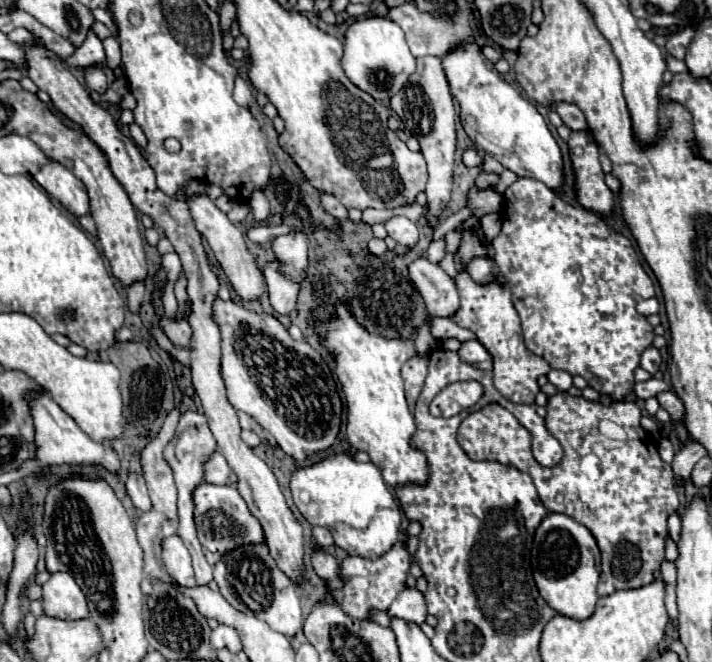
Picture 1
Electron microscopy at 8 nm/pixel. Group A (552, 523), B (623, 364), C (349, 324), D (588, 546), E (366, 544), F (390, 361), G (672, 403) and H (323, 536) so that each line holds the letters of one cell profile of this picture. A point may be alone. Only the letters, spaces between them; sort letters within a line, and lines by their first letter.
A D
B
C F
E
G
H

